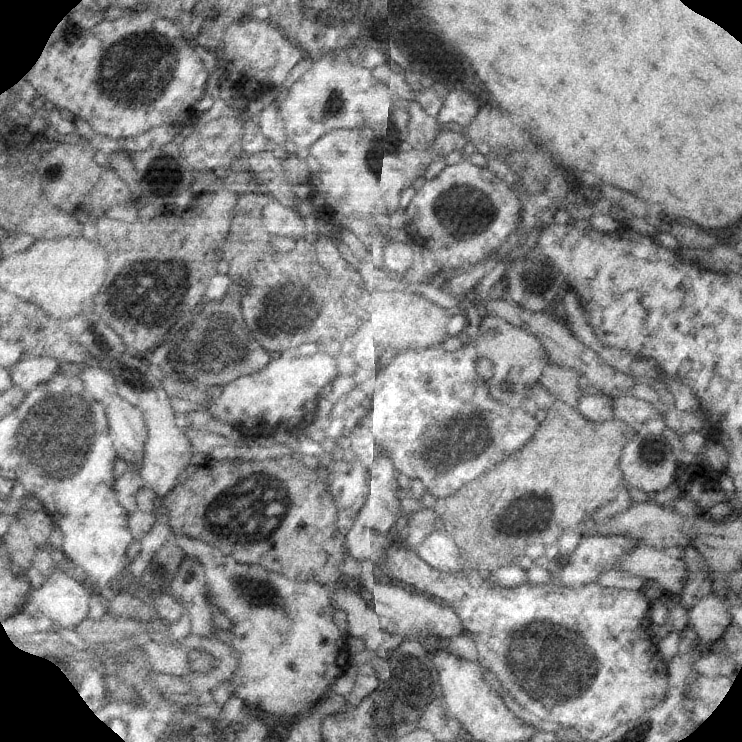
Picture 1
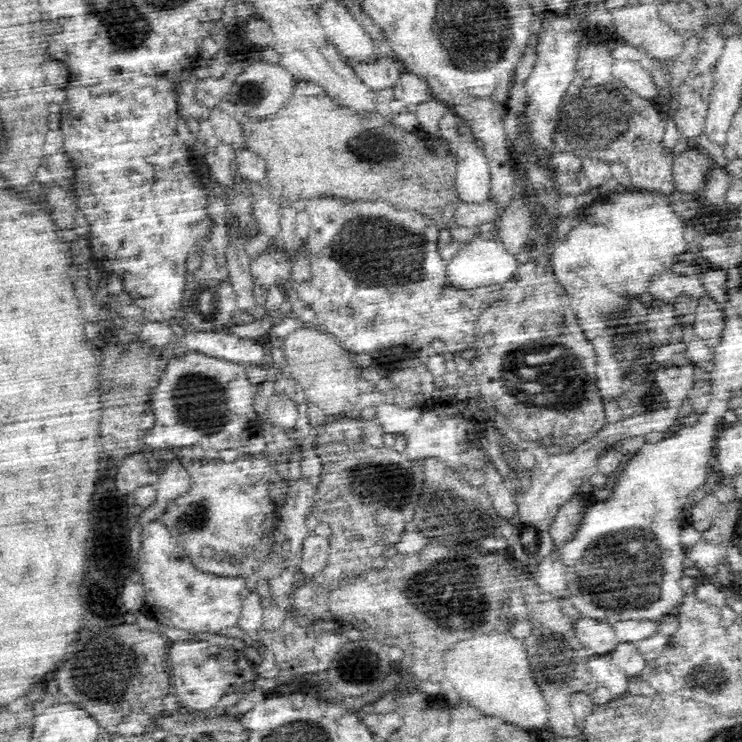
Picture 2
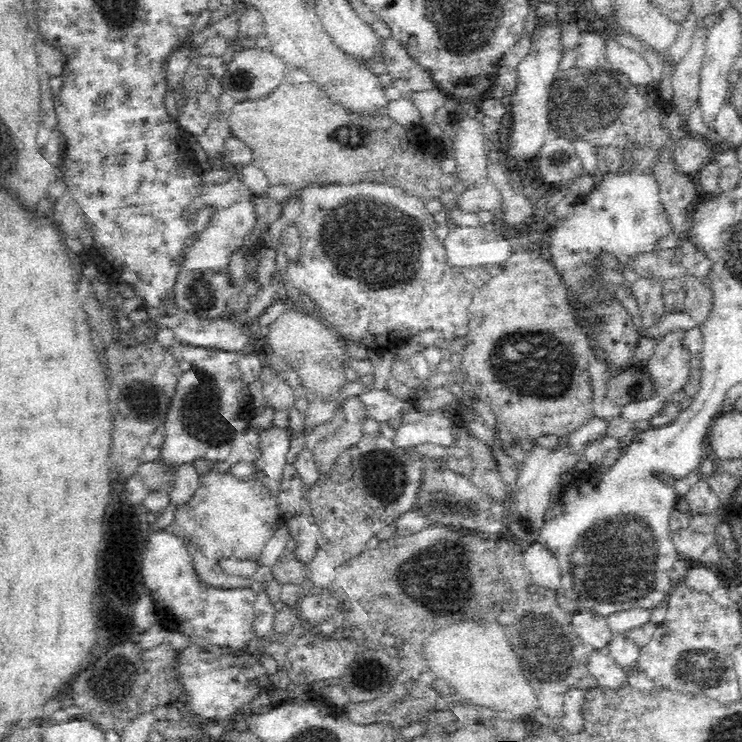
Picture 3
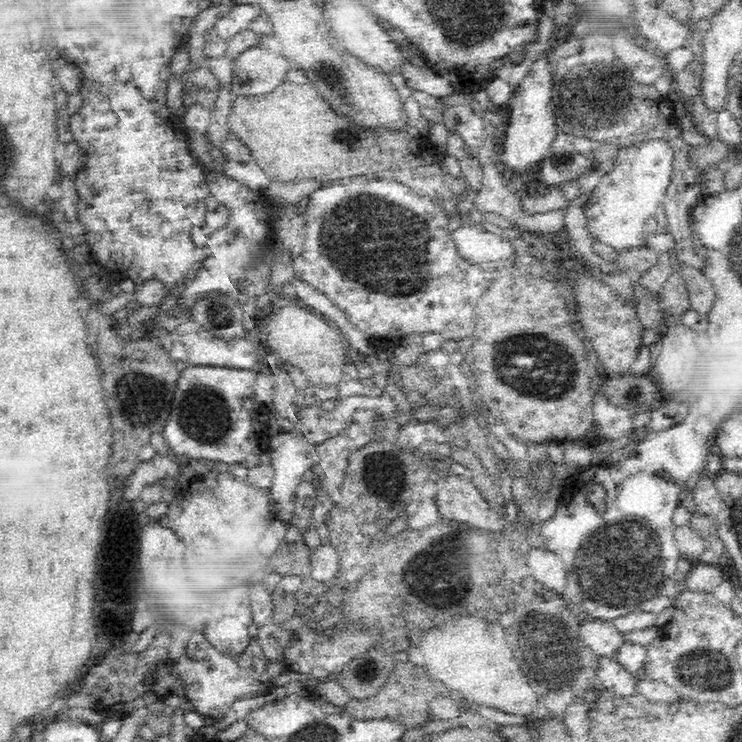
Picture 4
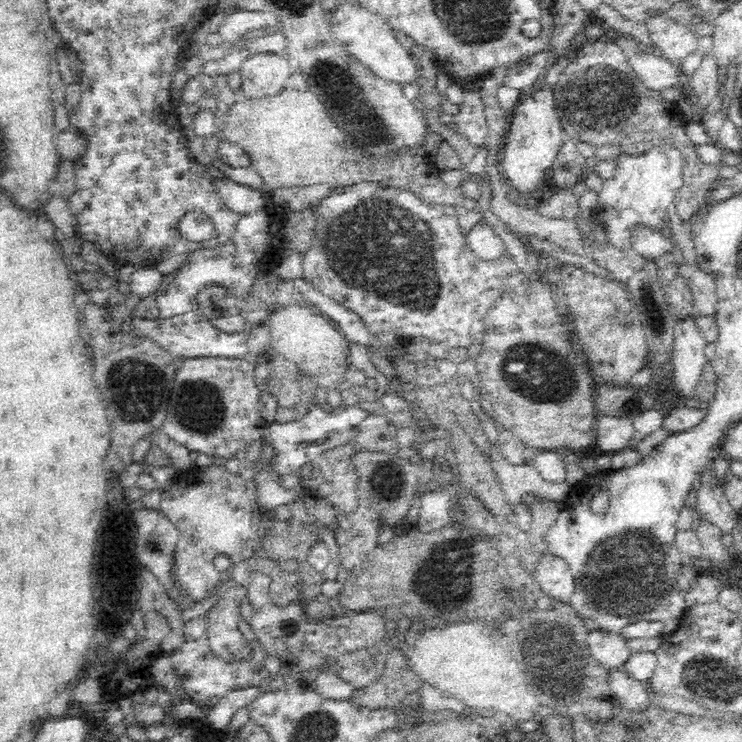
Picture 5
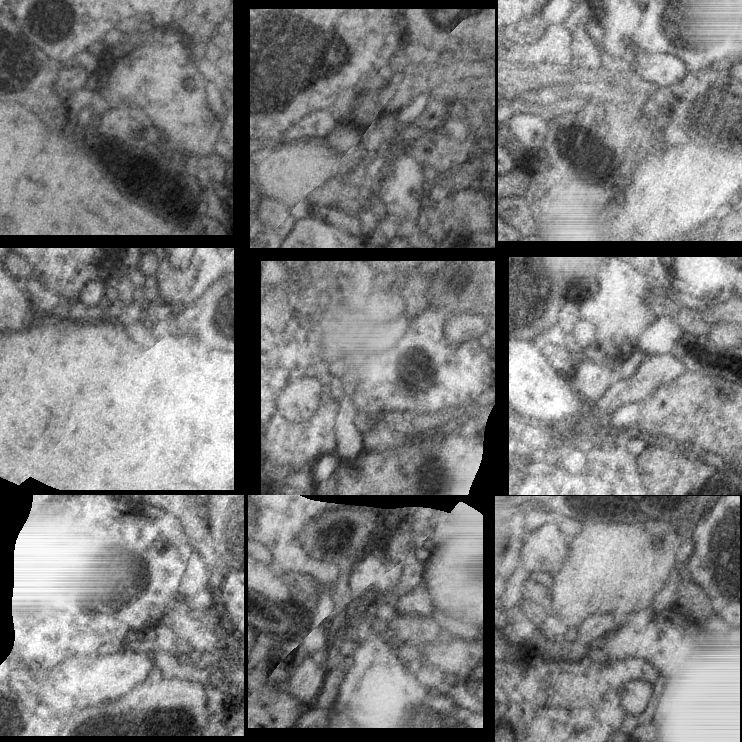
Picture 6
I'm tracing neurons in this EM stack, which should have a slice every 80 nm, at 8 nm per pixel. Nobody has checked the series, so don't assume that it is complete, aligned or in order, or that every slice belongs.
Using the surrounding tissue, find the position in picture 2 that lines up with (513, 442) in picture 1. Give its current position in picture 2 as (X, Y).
(338, 208)

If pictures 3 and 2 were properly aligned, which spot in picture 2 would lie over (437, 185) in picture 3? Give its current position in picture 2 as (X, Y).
(446, 196)

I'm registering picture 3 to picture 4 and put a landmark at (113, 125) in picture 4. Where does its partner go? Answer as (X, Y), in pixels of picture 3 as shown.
(99, 105)

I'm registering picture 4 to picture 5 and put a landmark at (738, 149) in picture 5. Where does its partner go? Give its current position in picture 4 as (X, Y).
(733, 140)

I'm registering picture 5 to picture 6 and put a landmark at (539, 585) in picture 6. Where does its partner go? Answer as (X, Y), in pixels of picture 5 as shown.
(231, 84)

